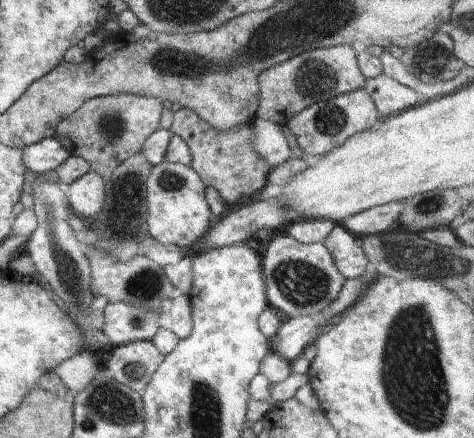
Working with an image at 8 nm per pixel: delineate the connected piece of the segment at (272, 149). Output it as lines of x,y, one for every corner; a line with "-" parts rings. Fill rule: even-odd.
255,117
251,126
254,128
254,148
271,168
296,157
287,144
280,125

